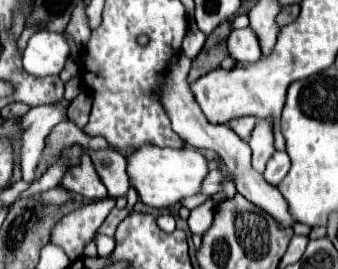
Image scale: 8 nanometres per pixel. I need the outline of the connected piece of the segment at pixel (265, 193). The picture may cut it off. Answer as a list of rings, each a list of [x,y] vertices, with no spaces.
[[[179,53],[179,57],[175,57],[175,61],[171,61],[171,65],[167,65],[167,81],[163,81],[163,97],[159,97],[159,101],[163,101],[163,109],[167,109],[173,131],[179,137],[183,137],[185,143],[191,145],[191,147],[203,147],[203,149],[215,151],[223,159],[223,163],[225,163],[231,179],[233,179],[237,191],[247,201],[255,203],[257,207],[261,207],[269,215],[273,215],[281,225],[291,227],[293,221],[291,221],[291,215],[287,211],[287,203],[285,203],[283,195],[277,191],[275,185],[267,183],[265,177],[251,167],[251,149],[249,149],[249,145],[245,141],[241,141],[239,135],[235,135],[233,129],[229,129],[227,125],[211,125],[209,121],[205,121],[205,117],[199,111],[199,107],[195,105],[191,89],[189,89],[189,81],[187,81],[189,69],[191,69],[191,59],[185,53]]]

